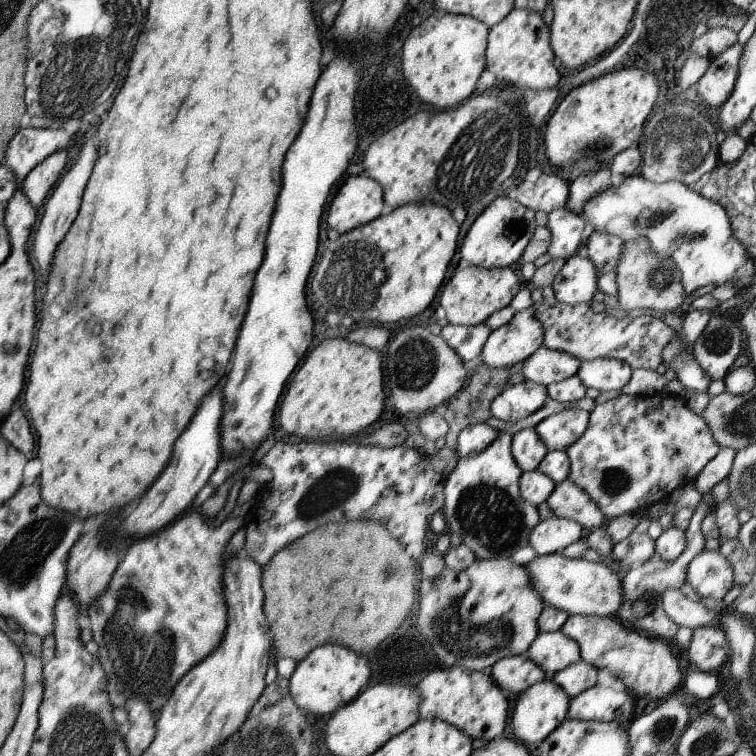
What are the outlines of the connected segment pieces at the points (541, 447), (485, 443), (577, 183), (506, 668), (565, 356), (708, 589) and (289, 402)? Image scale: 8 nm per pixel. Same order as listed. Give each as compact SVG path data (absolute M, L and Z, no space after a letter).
M531 427L513 434L511 451L516 464L526 472L536 470L549 450L540 440L536 428Z
M487 423L467 426L460 432L456 440L458 459L484 452L498 438L498 433L498 430Z
M604 166L598 172L588 172L588 174L582 174L580 178L571 180L566 210L582 216L588 200L610 188L611 173L611 167Z
M528 653L501 658L491 668L490 675L507 694L521 694L533 684L546 679L544 670L529 657Z
M542 345L522 364L526 381L547 387L577 374L581 361L568 352L549 349Z
M704 549L688 564L687 581L701 597L722 601L734 586L735 576L720 551Z
M346 337L324 340L314 350L309 349L301 360L299 367L292 373L280 400L278 422L288 434L298 434L316 441L352 439L352 434L358 436L384 412L387 394L384 392L384 376L382 376L382 360L380 354L363 344L350 342Z

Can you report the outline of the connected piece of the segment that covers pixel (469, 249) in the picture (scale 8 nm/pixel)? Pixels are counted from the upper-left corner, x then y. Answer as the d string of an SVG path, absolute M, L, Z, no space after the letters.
M503 195L480 213L470 226L466 238L462 240L460 256L466 265L482 268L504 268L517 262L536 230L535 211L528 209L518 201Z

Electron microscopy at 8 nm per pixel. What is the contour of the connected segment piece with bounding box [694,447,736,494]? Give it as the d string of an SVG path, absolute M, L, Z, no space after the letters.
M721 447L718 454L704 466L702 472L694 480L696 490L700 494L708 494L720 482L727 478L732 470L732 461L736 456L736 451L730 447Z

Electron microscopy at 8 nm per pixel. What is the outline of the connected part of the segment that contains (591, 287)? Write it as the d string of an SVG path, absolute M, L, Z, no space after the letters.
M581 255L571 256L565 261L552 282L558 303L571 305L590 303L598 291L596 268L592 260Z

